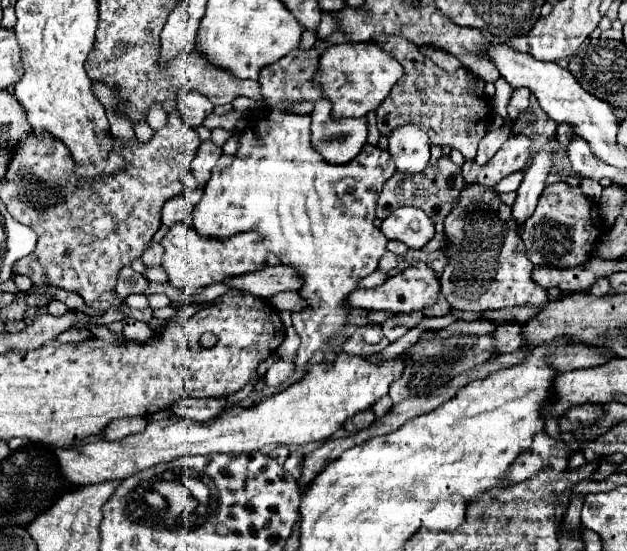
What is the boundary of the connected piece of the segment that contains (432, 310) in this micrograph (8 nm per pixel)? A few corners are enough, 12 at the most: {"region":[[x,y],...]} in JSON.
{"region":[[443,293],[433,307],[423,309],[423,315],[445,315],[451,311]]}

